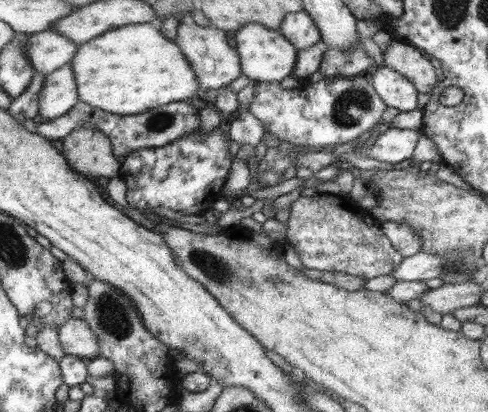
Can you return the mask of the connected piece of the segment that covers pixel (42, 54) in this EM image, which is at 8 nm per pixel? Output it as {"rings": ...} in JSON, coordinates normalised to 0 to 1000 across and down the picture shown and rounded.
{"rings":[[[105,70],[59,85],[49,126],[70,175],[98,182],[145,150],[160,121],[162,109]]]}

